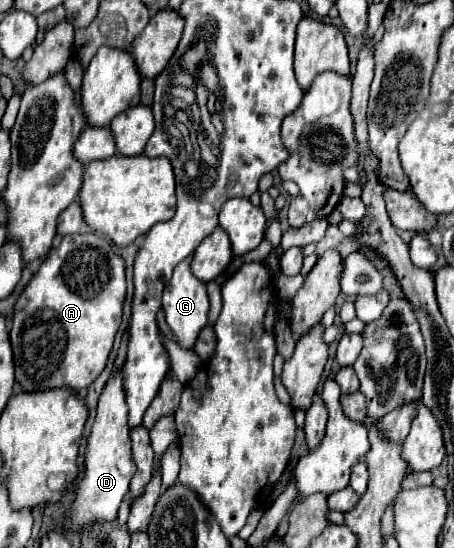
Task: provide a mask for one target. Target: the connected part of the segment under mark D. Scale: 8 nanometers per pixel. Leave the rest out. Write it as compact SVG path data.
M119 368L105 384L99 396L97 418L85 450L85 478L77 490L77 498L71 508L67 528L81 530L91 522L111 522L117 518L119 504L129 490L129 480L135 474L135 462L131 458L131 438L127 424L127 402L123 388L123 368Z

